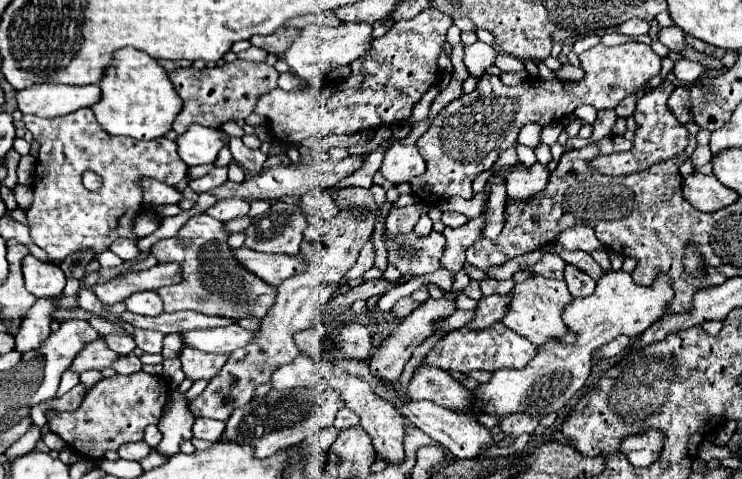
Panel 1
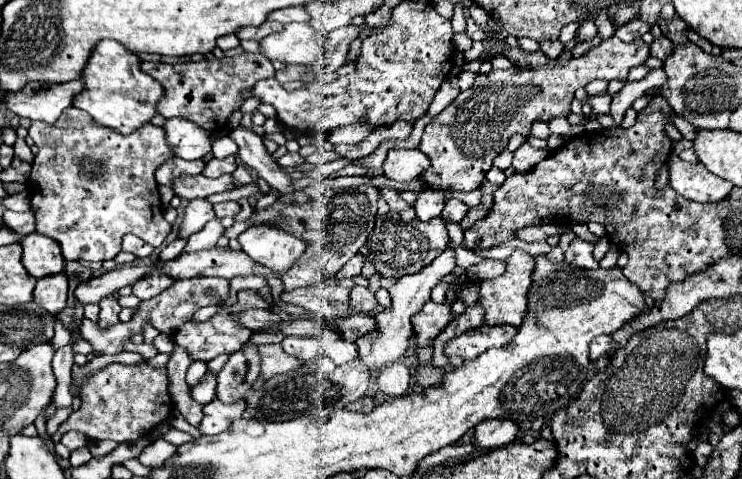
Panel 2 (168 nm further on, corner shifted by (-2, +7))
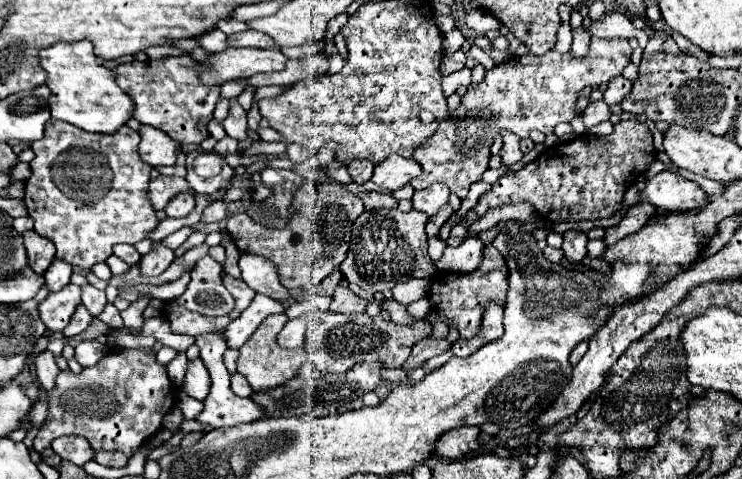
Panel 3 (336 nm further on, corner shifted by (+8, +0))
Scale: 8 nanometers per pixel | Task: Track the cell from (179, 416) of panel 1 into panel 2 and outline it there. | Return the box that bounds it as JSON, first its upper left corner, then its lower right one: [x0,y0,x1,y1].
[190,371,218,405]

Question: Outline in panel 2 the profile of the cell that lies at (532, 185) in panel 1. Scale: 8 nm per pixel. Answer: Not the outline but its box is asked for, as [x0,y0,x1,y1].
[514,141,548,173]

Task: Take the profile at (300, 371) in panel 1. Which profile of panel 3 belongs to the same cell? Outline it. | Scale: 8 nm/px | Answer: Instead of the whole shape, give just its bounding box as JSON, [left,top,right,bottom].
[278,316,308,348]

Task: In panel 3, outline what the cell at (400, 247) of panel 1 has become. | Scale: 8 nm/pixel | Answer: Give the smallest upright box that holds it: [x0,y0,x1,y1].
[340,210,436,292]

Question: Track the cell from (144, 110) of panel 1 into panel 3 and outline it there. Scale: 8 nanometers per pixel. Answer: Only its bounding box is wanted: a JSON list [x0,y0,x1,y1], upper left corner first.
[40,40,134,134]

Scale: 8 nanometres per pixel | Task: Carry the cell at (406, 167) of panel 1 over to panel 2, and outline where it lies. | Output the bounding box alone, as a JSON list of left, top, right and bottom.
[382,149,430,181]

